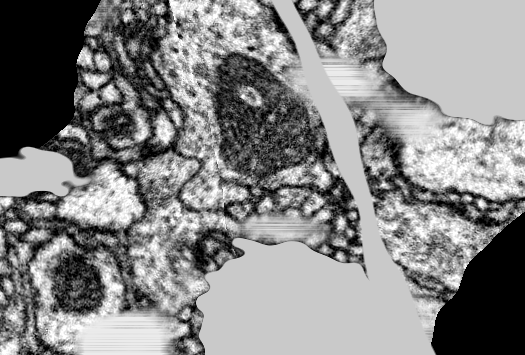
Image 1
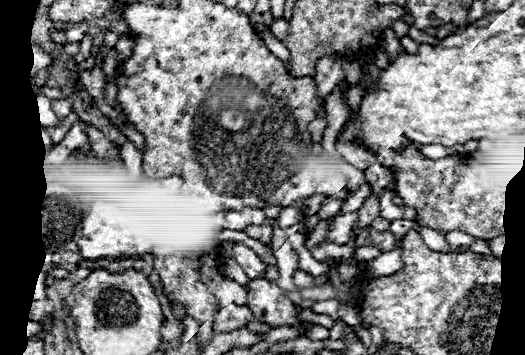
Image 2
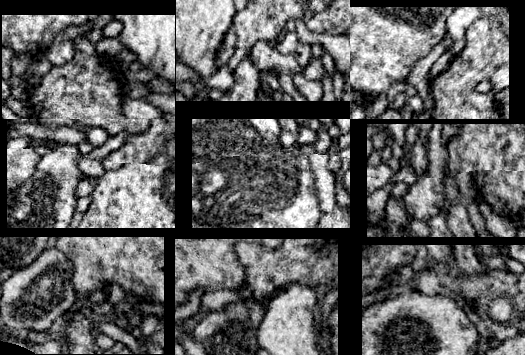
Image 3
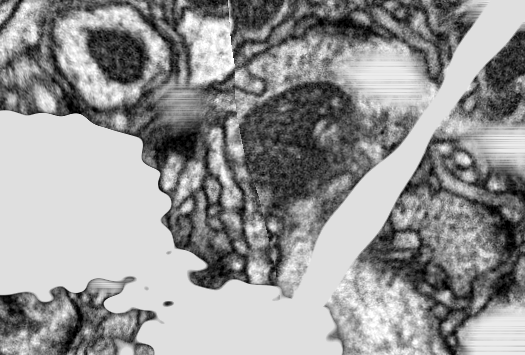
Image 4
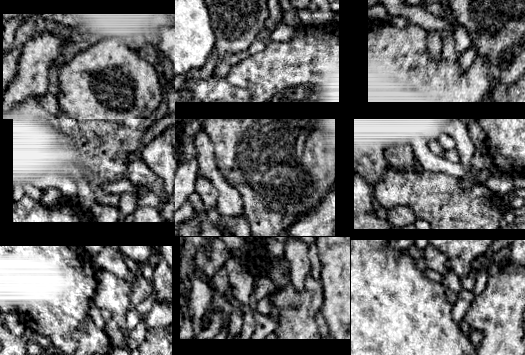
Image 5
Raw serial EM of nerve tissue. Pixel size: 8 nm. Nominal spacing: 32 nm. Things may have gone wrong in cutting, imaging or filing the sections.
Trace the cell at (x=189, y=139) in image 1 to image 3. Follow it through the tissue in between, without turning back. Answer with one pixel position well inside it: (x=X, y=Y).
(x=145, y=217)

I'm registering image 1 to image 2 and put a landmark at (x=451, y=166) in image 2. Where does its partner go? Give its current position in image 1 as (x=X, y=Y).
(x=438, y=212)

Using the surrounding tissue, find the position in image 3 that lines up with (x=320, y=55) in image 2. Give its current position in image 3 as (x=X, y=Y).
(x=124, y=118)

